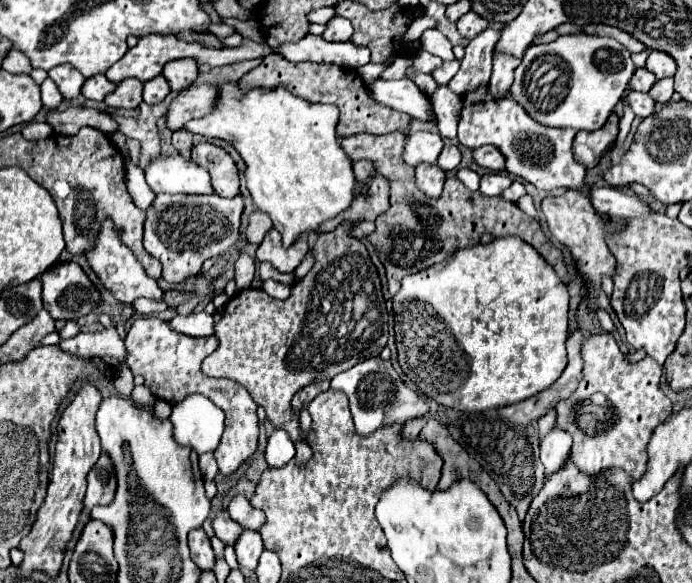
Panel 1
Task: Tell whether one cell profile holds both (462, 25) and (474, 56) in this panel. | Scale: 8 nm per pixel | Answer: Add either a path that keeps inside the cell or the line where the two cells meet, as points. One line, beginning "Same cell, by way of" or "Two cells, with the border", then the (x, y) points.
Two cells, with the border (470, 41), (475, 36), (477, 36), (477, 34), (483, 32), (483, 30), (485, 30), (485, 28), (487, 28), (487, 26), (489, 26), (490, 23)

